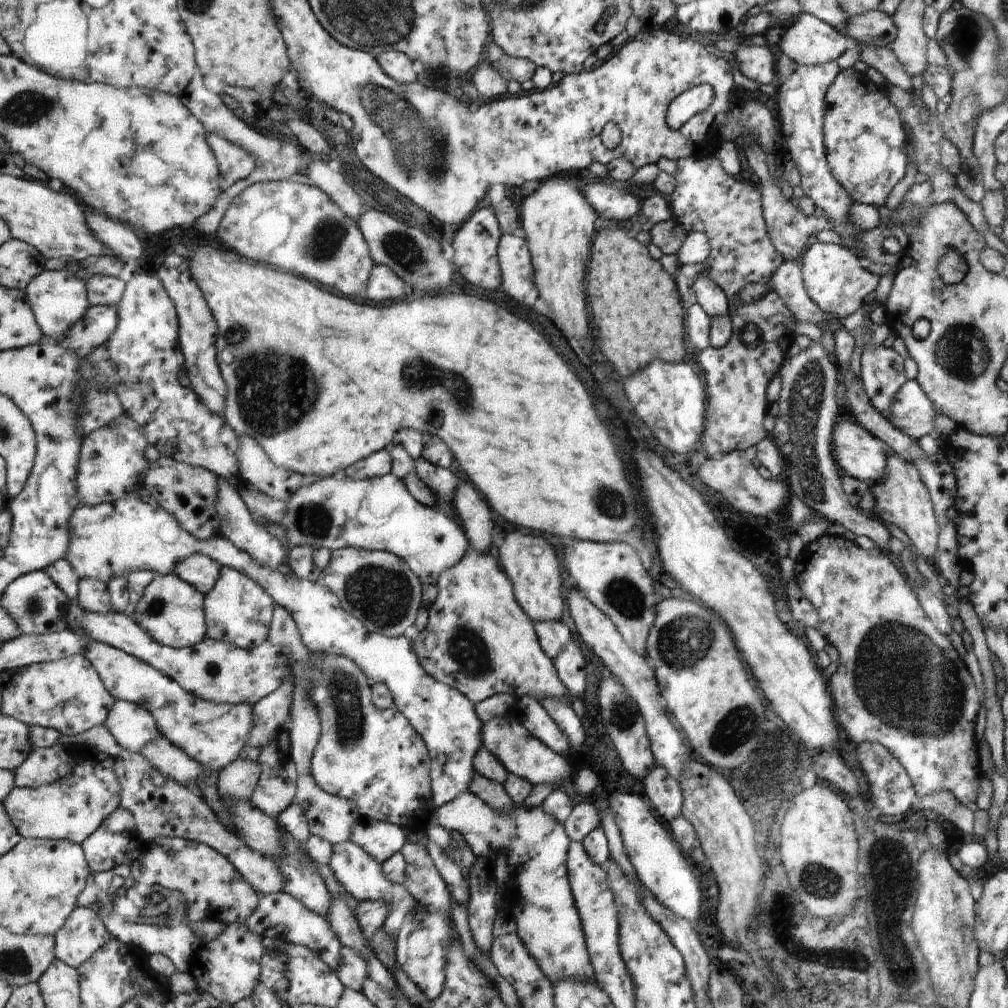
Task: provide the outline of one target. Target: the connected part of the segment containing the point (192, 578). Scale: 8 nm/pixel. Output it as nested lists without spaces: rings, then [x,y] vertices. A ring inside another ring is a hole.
[[[193,554],[176,565],[172,573],[207,595],[215,588],[222,568],[222,564],[206,555]]]

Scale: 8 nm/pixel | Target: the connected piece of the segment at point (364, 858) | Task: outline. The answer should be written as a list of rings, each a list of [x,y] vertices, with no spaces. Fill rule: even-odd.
[[[338,838],[336,844],[331,845],[331,859],[328,865],[334,871],[335,877],[339,879],[339,883],[345,888],[345,891],[357,900],[376,899],[391,906],[382,929],[389,934],[395,944],[395,938],[398,937],[398,932],[402,930],[405,918],[412,910],[418,909],[414,896],[403,884],[396,885],[388,880],[382,864],[373,859],[363,847],[358,846],[355,842],[347,838]]]

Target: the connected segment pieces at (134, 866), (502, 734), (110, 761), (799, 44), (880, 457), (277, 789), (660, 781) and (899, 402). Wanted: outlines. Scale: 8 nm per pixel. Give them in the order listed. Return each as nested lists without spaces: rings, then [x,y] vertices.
[[[155,836],[142,842],[132,852],[131,877],[138,882],[152,882],[164,888],[174,888],[187,903],[186,920],[218,921],[223,925],[245,924],[254,912],[263,893],[258,892],[230,861],[217,850],[204,843],[180,837]]]
[[[501,716],[492,717],[483,723],[482,741],[483,748],[491,751],[503,763],[510,776],[516,775],[528,779],[533,785],[556,784],[570,776],[568,762],[518,722],[501,720]]]
[[[92,750],[92,755],[82,759],[75,766],[75,772],[59,778],[47,785],[38,788],[16,787],[4,797],[3,805],[14,821],[16,830],[22,837],[33,839],[66,839],[73,843],[82,844],[86,841],[112,812],[120,807],[121,786],[115,773],[115,758],[110,755]]]
[[[800,13],[793,24],[786,27],[787,31],[781,38],[779,49],[798,65],[823,65],[835,61],[850,44],[849,38],[842,32],[808,13]]]
[[[848,420],[835,423],[833,456],[848,476],[868,484],[883,477],[889,446],[868,432],[860,423]]]
[[[277,740],[270,741],[259,754],[256,762],[262,766],[262,775],[250,798],[254,807],[264,814],[277,816],[288,808],[297,791],[297,772],[289,755],[281,751]]]
[[[657,765],[642,780],[643,793],[652,801],[660,816],[672,822],[681,814],[682,796],[675,778],[668,778],[664,768]]]
[[[916,379],[907,380],[898,390],[887,418],[892,426],[917,441],[924,435],[933,434],[934,417],[938,415],[927,394]]]

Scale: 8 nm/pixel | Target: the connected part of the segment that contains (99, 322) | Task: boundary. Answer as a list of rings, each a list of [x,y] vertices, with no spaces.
[[[90,306],[86,316],[75,322],[59,342],[48,338],[44,338],[43,341],[59,344],[70,351],[75,351],[81,359],[84,359],[93,350],[105,344],[118,328],[118,322],[118,306]]]

